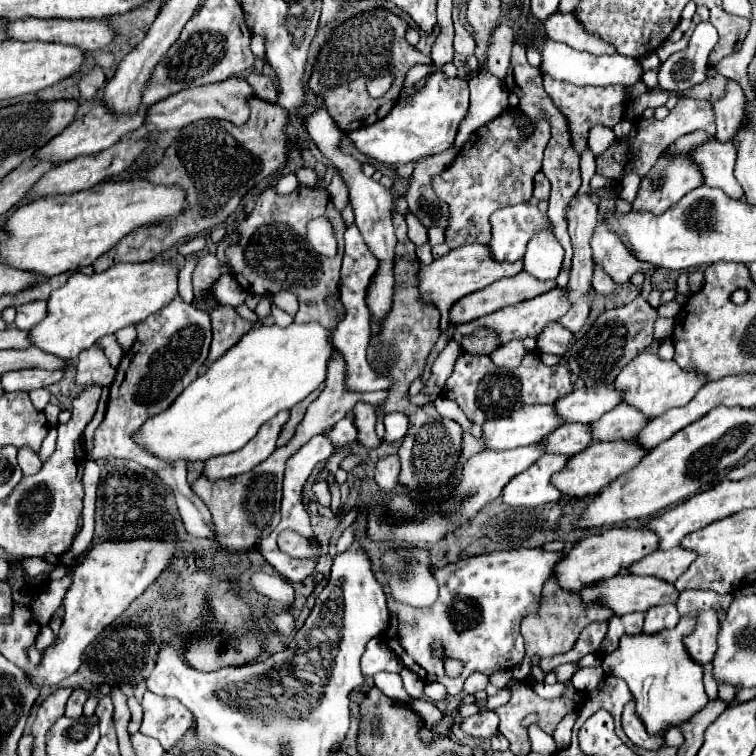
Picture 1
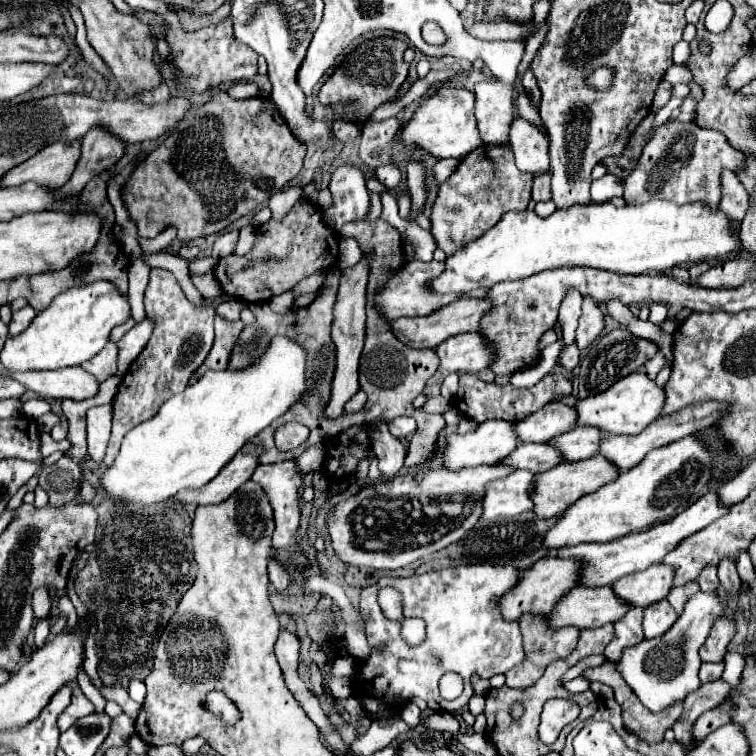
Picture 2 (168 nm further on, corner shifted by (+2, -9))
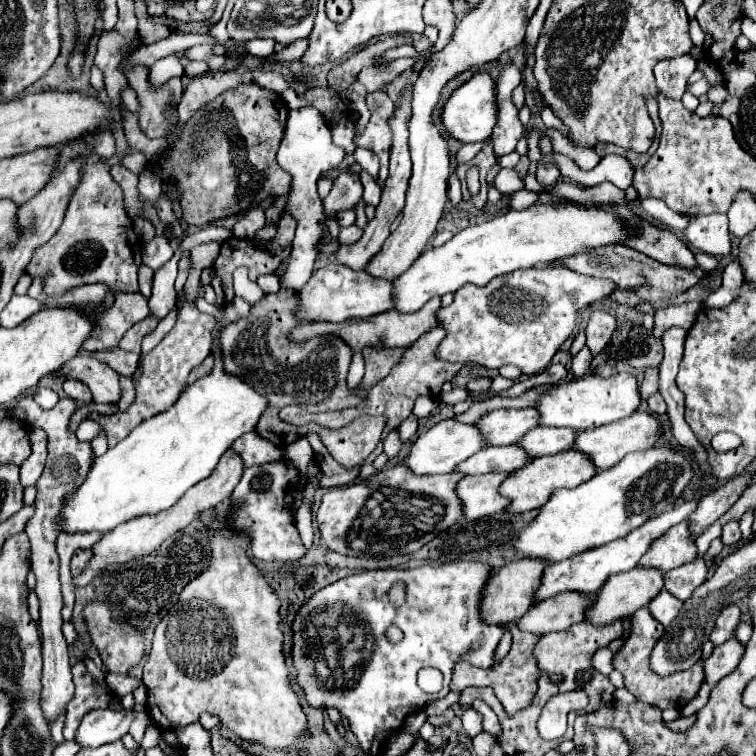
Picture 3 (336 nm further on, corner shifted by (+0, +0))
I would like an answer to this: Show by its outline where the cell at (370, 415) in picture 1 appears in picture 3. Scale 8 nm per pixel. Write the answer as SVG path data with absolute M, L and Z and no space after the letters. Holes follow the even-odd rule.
M356 352L352 358L352 364L350 364L350 372L348 372L348 386L350 388L358 386L362 376L364 376L364 356L360 352Z

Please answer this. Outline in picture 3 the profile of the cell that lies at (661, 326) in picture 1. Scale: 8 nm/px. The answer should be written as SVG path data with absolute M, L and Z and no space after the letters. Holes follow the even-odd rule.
M646 370L644 382L642 382L642 388L640 388L642 400L648 400L656 392L658 392L658 370Z

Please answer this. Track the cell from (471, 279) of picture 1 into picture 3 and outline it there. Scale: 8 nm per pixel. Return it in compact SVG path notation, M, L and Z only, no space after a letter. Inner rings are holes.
M328 264L312 272L312 278L298 292L294 316L306 322L344 322L352 318L370 318L390 310L392 306L392 282L372 278L366 272L350 270L342 264Z

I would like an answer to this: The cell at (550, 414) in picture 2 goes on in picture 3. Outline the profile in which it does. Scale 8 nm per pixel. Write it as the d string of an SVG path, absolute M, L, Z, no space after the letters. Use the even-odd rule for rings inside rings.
M532 408L522 410L492 410L484 414L474 426L484 434L488 446L506 446L516 444L528 430L538 424L538 412Z

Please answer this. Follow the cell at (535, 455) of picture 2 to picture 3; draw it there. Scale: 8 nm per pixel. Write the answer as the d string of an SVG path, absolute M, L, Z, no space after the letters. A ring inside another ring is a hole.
M486 446L484 450L478 450L472 454L472 458L466 458L456 466L454 472L460 472L464 476L468 474L484 474L484 472L512 472L522 468L526 462L530 462L528 454L520 446Z

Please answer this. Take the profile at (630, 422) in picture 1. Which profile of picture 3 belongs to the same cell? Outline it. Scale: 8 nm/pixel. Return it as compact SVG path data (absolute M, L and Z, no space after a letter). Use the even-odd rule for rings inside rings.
M536 426L524 438L520 438L520 448L530 454L530 458L536 456L548 456L558 454L562 450L568 450L574 446L576 430L572 428L548 428L548 426Z

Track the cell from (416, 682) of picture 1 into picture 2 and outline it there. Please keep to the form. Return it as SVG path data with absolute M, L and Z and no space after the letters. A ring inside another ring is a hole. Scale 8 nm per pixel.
M408 703L404 709L402 709L402 719L410 725L410 727L416 727L420 723L420 709L416 703Z

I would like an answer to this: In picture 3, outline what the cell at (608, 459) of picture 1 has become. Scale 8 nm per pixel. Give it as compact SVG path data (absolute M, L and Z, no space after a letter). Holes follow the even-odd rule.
M570 448L570 450L558 452L554 456L534 458L526 466L522 466L520 470L510 472L508 478L500 484L498 492L504 498L510 498L510 504L506 506L506 510L518 514L518 512L528 512L528 510L536 510L540 506L544 506L554 490L558 490L558 488L576 488L576 486L588 482L594 474L596 474L596 468L592 466L590 458L586 458L578 450Z

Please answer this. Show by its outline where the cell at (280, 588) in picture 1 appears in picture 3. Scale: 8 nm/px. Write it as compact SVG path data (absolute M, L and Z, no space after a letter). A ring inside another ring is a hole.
M280 458L280 462L244 468L244 476L234 488L230 498L226 528L234 534L250 538L250 552L254 558L264 562L286 562L304 556L306 548L300 540L292 516L292 504L298 484L300 484L300 472L286 458Z

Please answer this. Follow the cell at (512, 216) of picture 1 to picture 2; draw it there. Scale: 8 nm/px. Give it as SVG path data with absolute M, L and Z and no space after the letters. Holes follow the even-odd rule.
M650 201L644 205L624 205L616 207L612 203L602 205L584 205L584 207L570 207L562 211L554 211L550 217L538 217L534 211L508 211L502 219L488 229L478 241L468 243L462 251L446 259L446 271L430 281L430 287L438 293L470 293L478 287L492 287L500 281L516 281L530 277L544 269L558 269L558 267L598 267L606 271L642 271L642 273L662 273L672 271L672 267L680 265L694 265L702 261L724 259L730 253L740 251L742 245L738 243L738 235L734 231L732 221L724 211L712 211L704 203L686 203L674 205L670 201Z

